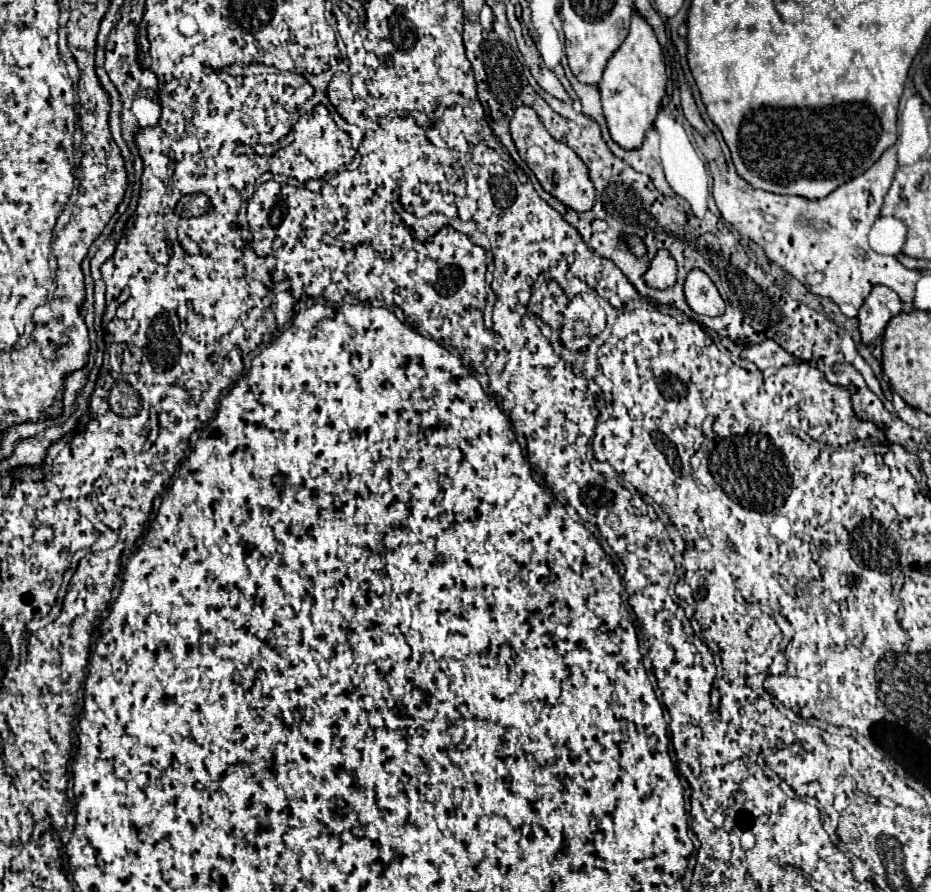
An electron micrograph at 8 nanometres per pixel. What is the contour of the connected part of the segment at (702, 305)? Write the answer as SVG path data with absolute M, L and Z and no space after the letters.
M692 270L688 274L686 302L696 314L704 314L704 316L722 316L724 314L724 300L720 298L714 282L702 270Z

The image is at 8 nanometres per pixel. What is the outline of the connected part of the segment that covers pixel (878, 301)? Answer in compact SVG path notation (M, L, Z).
M874 286L858 314L862 342L874 344L884 334L884 328L890 322L890 318L900 312L902 312L902 302L898 294L886 286Z

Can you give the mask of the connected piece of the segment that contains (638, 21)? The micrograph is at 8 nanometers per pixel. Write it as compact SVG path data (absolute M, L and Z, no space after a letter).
M640 14L632 16L630 32L610 58L598 90L612 140L624 150L640 150L648 130L654 126L662 98L666 96L666 66L662 50L650 24Z

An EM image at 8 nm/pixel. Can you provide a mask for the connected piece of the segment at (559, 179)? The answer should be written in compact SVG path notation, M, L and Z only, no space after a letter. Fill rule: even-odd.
M520 106L512 120L510 120L510 136L518 148L518 154L526 161L529 168L536 174L542 188L552 194L556 200L560 200L566 208L572 208L574 212L586 212L594 204L594 186L588 178L588 170L584 162L576 156L572 148L568 148L564 142L554 140L544 124L538 120L536 112L528 106Z

